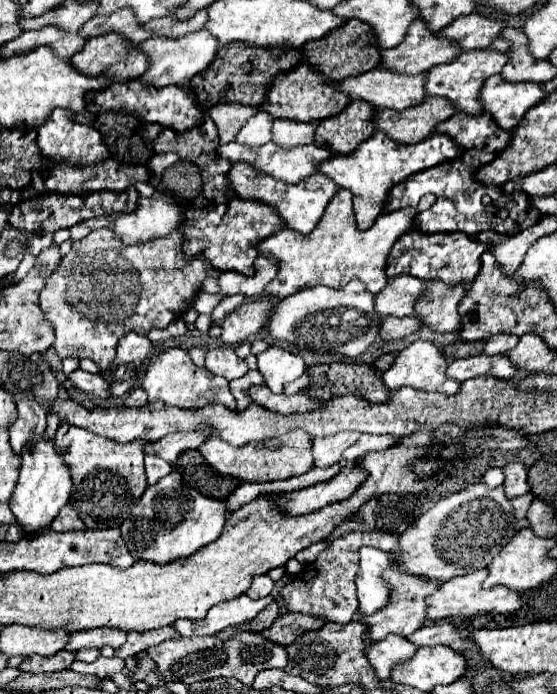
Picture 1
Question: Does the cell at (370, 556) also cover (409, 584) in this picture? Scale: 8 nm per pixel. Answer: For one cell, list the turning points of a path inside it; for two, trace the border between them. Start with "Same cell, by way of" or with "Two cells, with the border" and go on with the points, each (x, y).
Two cells, with the border (358, 616), (373, 615), (390, 603), (393, 591), (390, 584), (384, 579), (384, 571), (396, 563)

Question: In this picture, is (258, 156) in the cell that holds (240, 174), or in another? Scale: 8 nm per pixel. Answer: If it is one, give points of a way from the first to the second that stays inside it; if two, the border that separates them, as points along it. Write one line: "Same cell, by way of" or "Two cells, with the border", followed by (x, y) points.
Two cells, with the border (233, 164), (239, 162), (246, 162), (249, 166), (254, 166), (257, 172), (261, 174), (271, 175), (271, 178), (279, 179), (279, 182), (288, 183)

